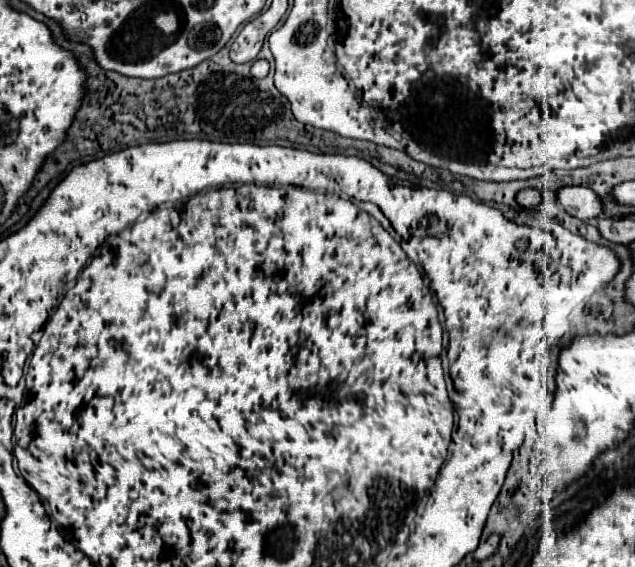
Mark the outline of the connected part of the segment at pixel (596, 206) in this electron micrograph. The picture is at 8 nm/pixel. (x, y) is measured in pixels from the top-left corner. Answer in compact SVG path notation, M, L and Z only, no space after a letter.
M562 187L558 191L558 201L572 217L580 221L588 223L604 217L604 203L590 187Z

